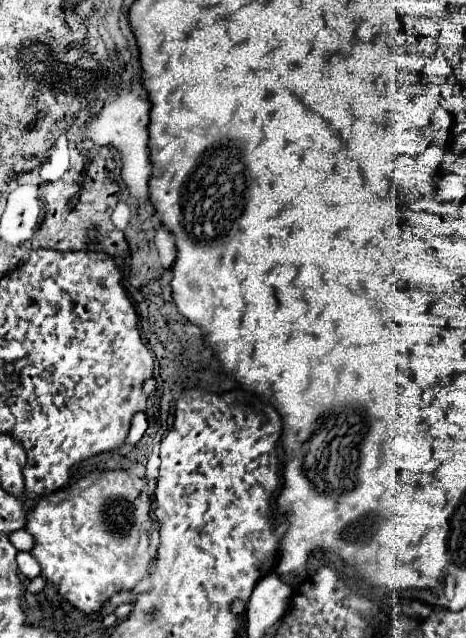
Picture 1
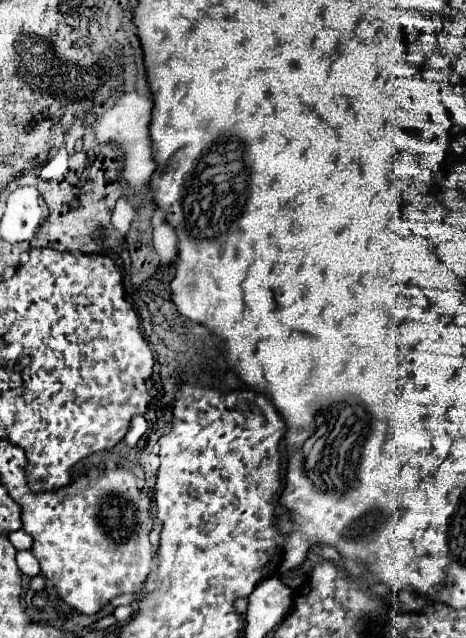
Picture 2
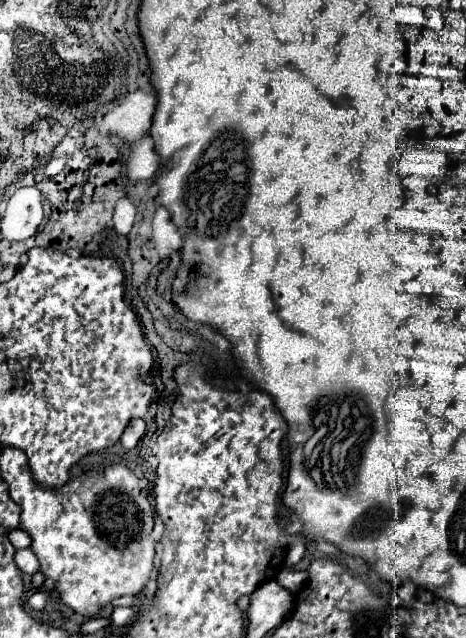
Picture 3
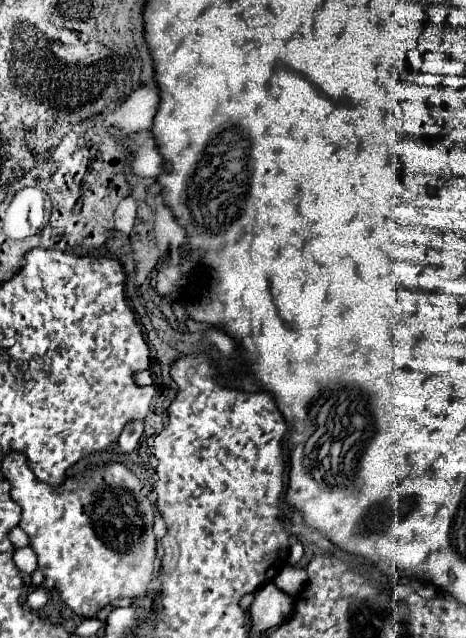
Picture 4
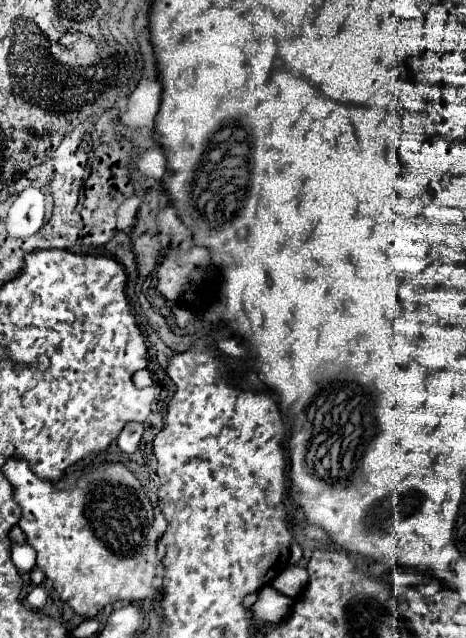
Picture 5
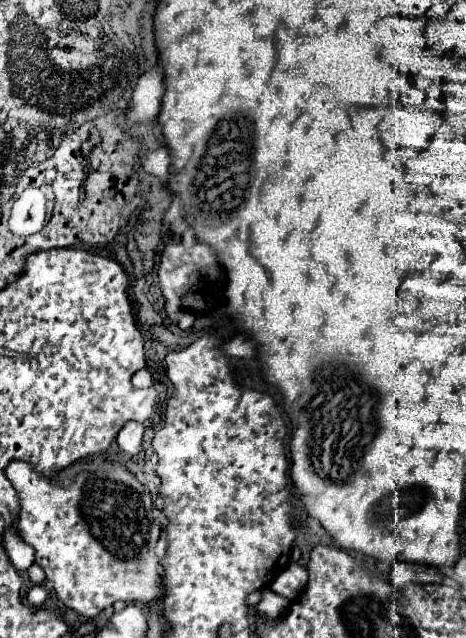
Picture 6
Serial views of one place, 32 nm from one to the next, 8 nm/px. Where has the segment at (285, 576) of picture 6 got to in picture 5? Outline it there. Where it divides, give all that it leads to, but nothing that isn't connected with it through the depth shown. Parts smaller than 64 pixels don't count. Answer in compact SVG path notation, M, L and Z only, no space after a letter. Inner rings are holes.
M288 565L278 574L272 583L272 587L278 592L296 598L308 582L308 572L298 565Z

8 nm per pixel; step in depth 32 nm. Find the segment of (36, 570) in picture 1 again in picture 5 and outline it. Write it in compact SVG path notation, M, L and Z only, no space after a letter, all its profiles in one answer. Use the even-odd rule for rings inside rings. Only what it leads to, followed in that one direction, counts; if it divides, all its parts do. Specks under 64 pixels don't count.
M12 544L12 560L20 572L32 572L36 566L36 552L28 544Z

